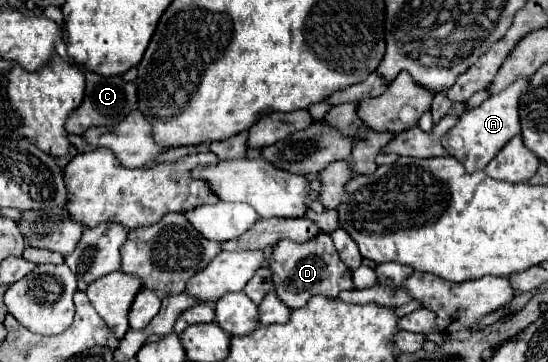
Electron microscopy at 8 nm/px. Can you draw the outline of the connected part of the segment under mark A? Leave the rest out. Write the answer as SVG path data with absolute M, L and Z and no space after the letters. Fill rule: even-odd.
M518 78L512 82L506 90L492 94L484 104L478 108L472 108L460 116L456 126L444 136L442 146L454 156L456 160L464 162L466 170L484 170L486 164L498 154L498 150L512 140L516 134L520 134L520 114L518 114L518 102L522 92L528 88L530 78Z

